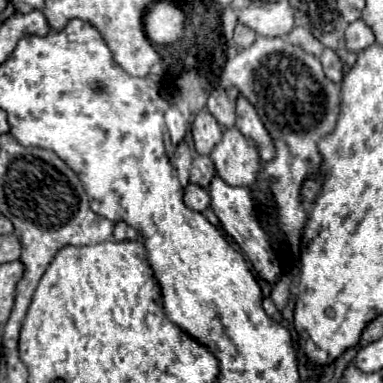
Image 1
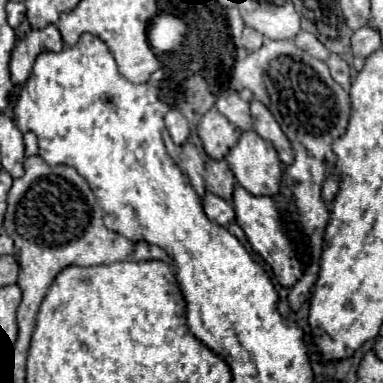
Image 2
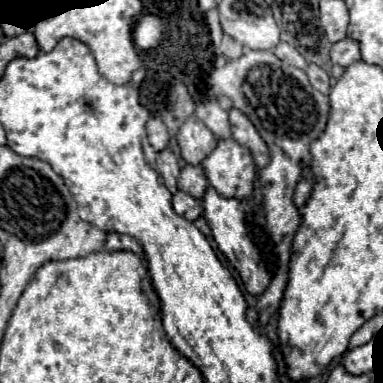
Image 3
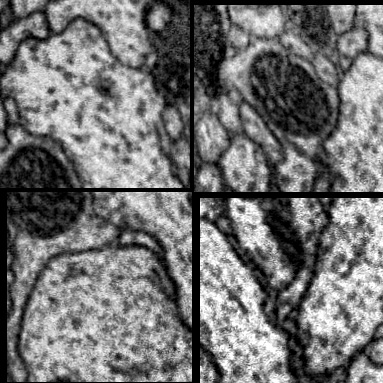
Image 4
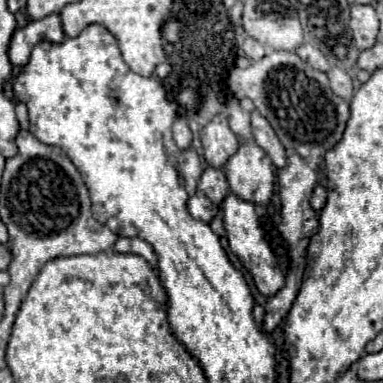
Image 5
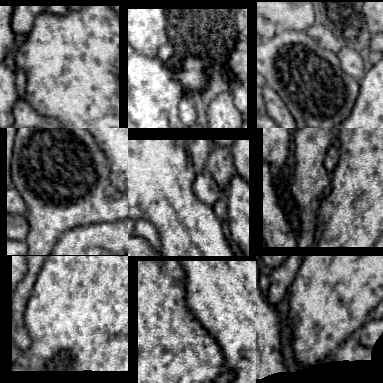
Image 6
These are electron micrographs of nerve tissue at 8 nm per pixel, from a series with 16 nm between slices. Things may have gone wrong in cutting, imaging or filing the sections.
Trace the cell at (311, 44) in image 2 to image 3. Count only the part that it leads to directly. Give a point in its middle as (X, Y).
(286, 52)

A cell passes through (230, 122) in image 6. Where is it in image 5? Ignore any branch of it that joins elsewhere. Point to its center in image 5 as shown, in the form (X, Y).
(219, 141)

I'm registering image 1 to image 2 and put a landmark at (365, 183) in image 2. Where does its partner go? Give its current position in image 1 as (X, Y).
(348, 187)

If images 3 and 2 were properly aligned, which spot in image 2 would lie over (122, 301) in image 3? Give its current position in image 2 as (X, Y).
(147, 302)

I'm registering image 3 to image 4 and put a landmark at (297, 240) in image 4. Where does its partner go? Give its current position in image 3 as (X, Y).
(270, 243)

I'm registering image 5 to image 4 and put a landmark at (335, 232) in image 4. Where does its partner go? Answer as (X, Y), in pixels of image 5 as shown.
(325, 239)

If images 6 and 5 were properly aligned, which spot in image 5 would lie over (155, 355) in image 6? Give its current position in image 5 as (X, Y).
(142, 381)

